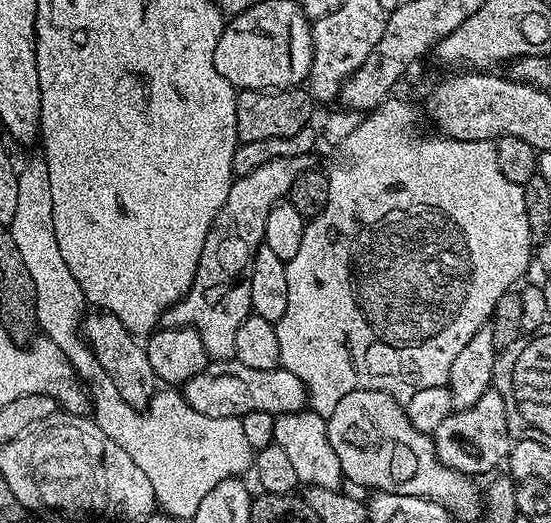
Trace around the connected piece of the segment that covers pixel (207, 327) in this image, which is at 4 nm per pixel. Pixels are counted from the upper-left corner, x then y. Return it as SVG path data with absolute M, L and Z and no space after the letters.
M274 158L260 164L256 172L248 172L248 176L231 182L228 200L224 200L224 208L220 208L204 240L192 288L181 302L164 312L161 329L191 326L204 340L207 359L234 358L236 331L252 312L252 264L256 252L264 245L264 224L268 221L268 212L272 212L272 208L289 195L292 180L296 180L303 168L302 158Z

